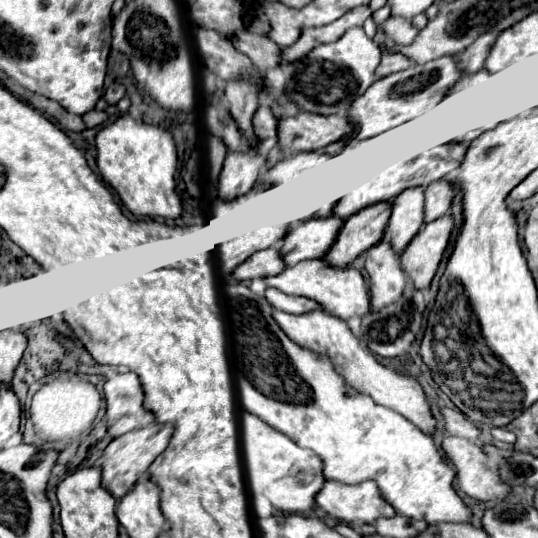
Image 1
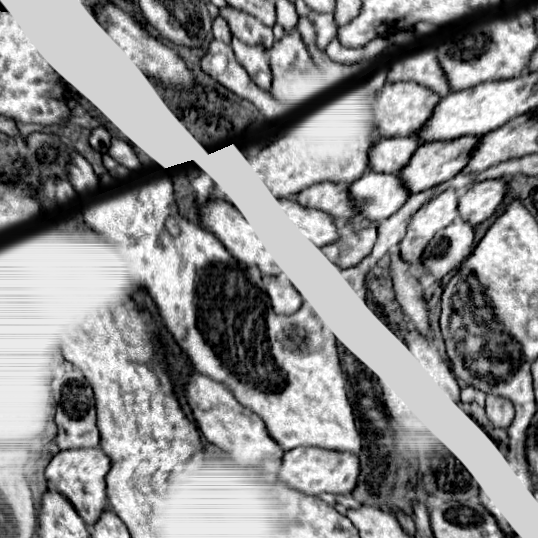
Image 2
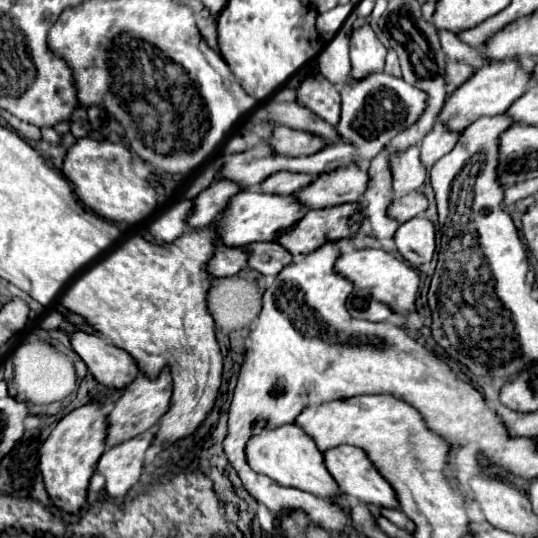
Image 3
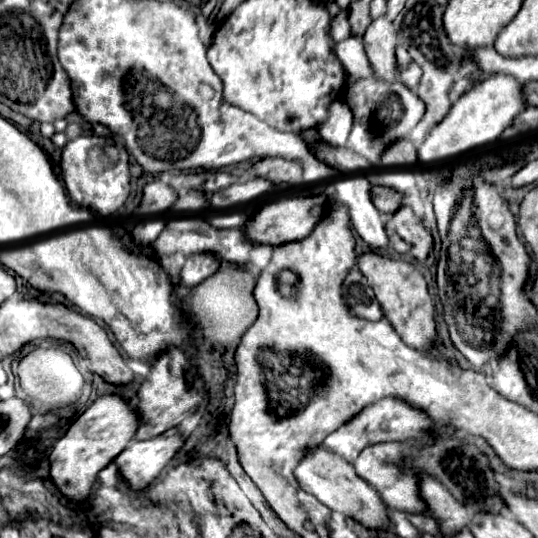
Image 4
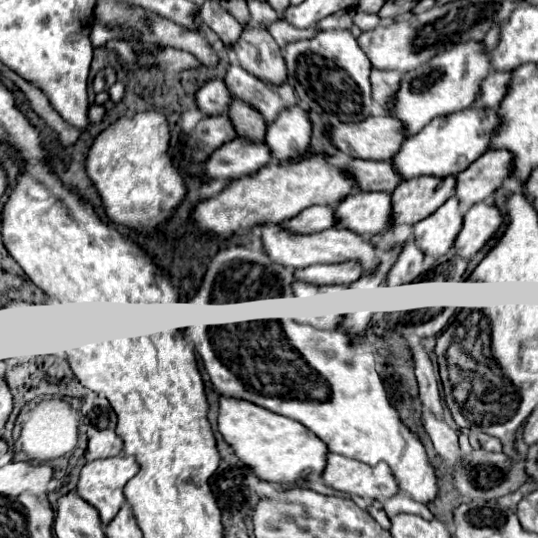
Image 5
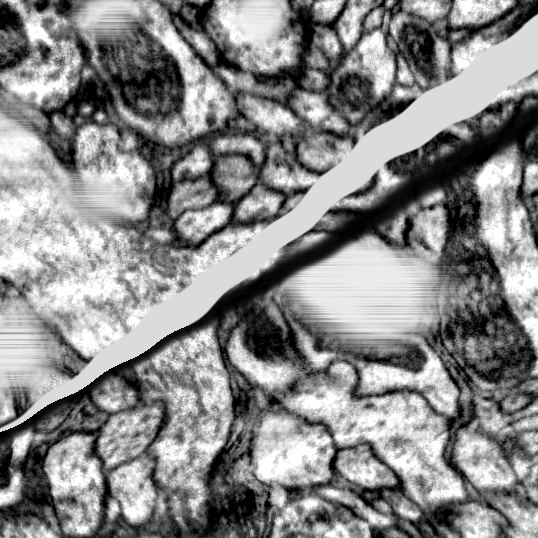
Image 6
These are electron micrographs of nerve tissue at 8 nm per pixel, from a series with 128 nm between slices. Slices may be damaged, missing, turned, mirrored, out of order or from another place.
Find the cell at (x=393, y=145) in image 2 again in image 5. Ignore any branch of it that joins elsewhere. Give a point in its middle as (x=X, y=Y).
(x=370, y=176)

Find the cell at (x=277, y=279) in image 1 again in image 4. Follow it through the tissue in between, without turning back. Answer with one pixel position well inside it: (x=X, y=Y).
(x=402, y=289)

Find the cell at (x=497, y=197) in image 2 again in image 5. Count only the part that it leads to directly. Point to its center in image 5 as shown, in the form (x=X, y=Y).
(x=484, y=221)

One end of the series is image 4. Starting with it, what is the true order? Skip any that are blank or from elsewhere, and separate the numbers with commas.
4, 3, 6, 1, 5, 2

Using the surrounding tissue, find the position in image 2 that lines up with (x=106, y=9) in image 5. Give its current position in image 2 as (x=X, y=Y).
(x=135, y=44)

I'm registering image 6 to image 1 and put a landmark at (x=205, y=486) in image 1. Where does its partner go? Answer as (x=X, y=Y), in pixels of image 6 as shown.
(x=190, y=486)

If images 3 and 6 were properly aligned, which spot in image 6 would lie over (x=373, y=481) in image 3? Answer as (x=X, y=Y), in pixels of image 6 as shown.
(x=391, y=477)

